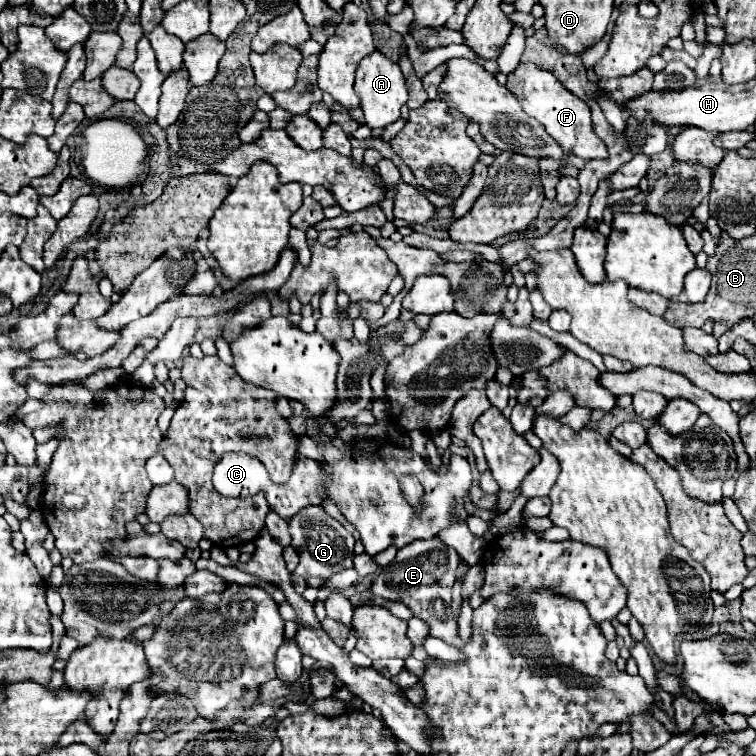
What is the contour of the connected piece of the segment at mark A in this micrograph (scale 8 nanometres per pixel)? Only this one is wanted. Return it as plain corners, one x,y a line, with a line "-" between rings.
378,51
364,57
364,61
360,63
360,67
356,71
354,89
356,89
356,93
362,101
364,119
366,119
366,125
370,129
386,127
388,123
396,121
400,117
402,105
406,105
406,101
408,101
408,89
406,89
406,81
404,81
404,75
402,75
400,67
396,63
392,63
390,59
386,59

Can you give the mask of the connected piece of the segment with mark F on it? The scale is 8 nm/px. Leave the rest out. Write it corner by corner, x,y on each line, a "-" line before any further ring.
518,65
518,69
508,75
506,87
520,101
522,109
528,115
532,115
534,119
538,119
544,125
546,133
550,137
554,137
554,141
558,141
558,145
562,147
566,157
574,155
584,161
608,157
604,141
592,129
588,105
582,99
574,97
568,89
564,89
562,83
550,71
540,69
536,65

